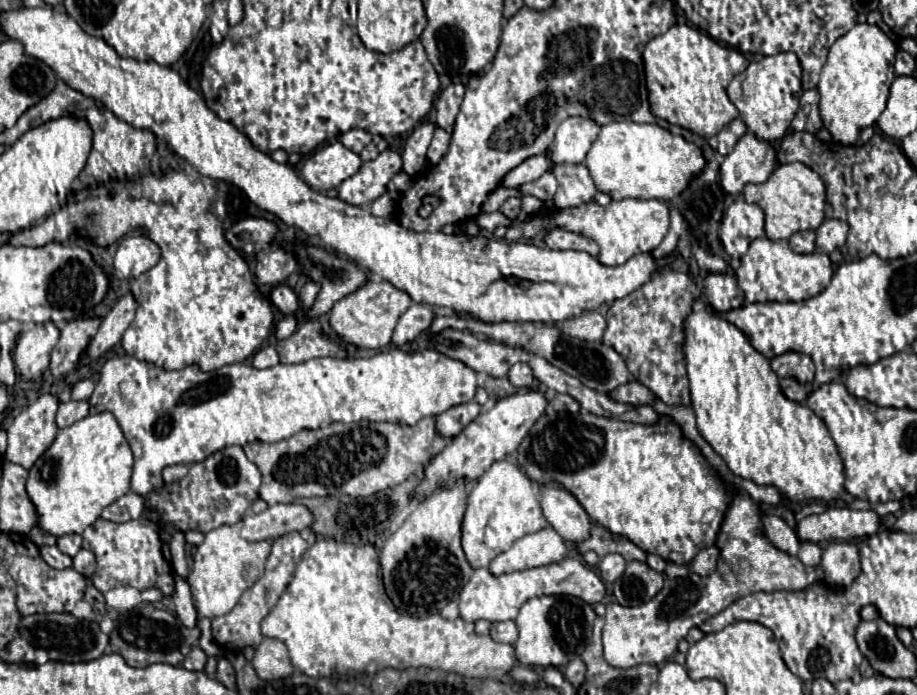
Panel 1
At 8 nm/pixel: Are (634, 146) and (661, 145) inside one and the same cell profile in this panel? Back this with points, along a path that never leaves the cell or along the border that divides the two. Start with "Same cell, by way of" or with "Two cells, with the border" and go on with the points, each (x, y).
Same cell, by way of (639, 158)

